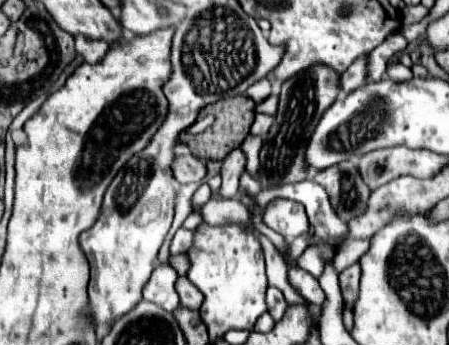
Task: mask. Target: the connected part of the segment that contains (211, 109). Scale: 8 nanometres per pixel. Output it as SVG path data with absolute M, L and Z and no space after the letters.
M246 95L226 97L224 101L212 103L204 107L204 113L214 113L216 121L206 131L188 139L188 145L194 153L200 149L206 151L208 159L224 159L232 149L236 149L246 135L250 133L250 125L256 117L256 103Z

